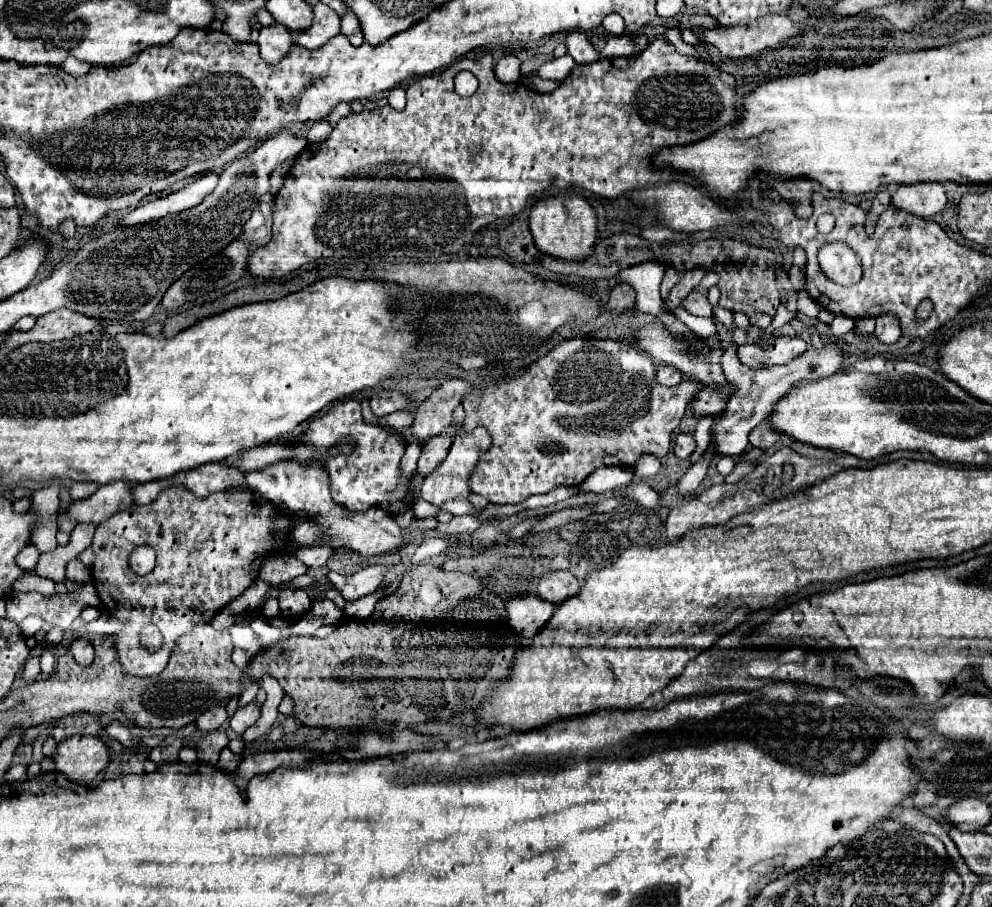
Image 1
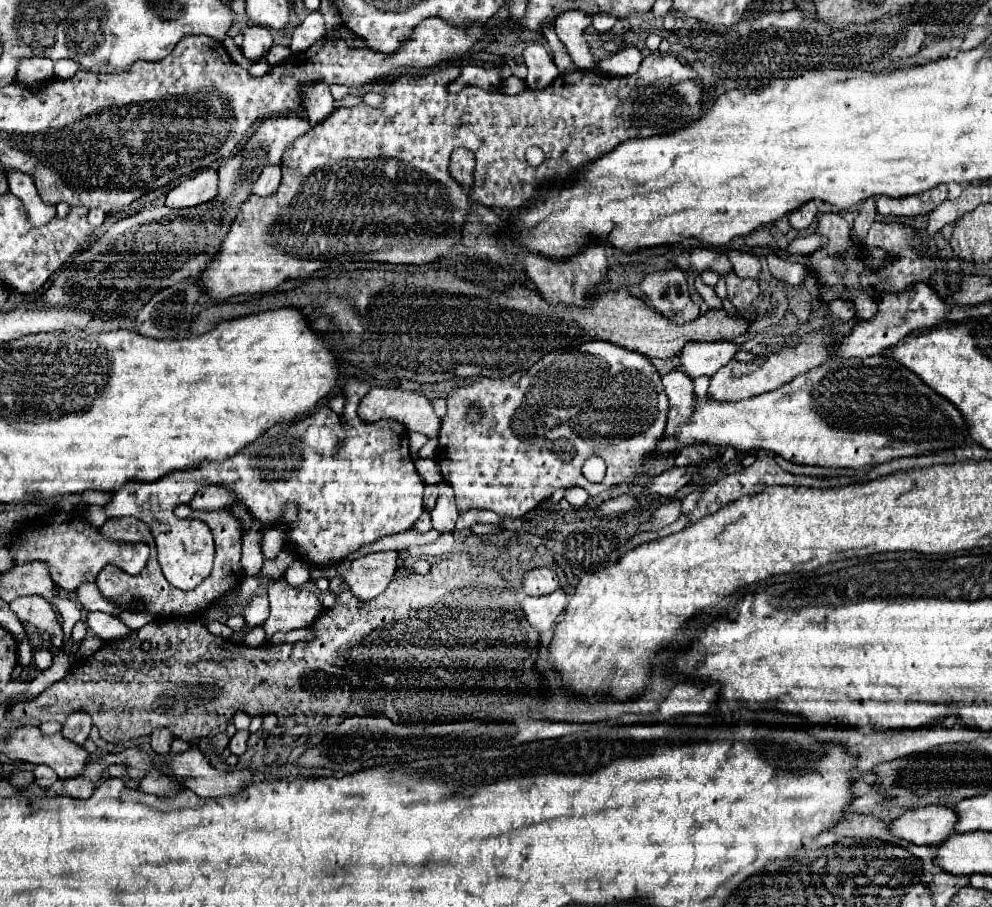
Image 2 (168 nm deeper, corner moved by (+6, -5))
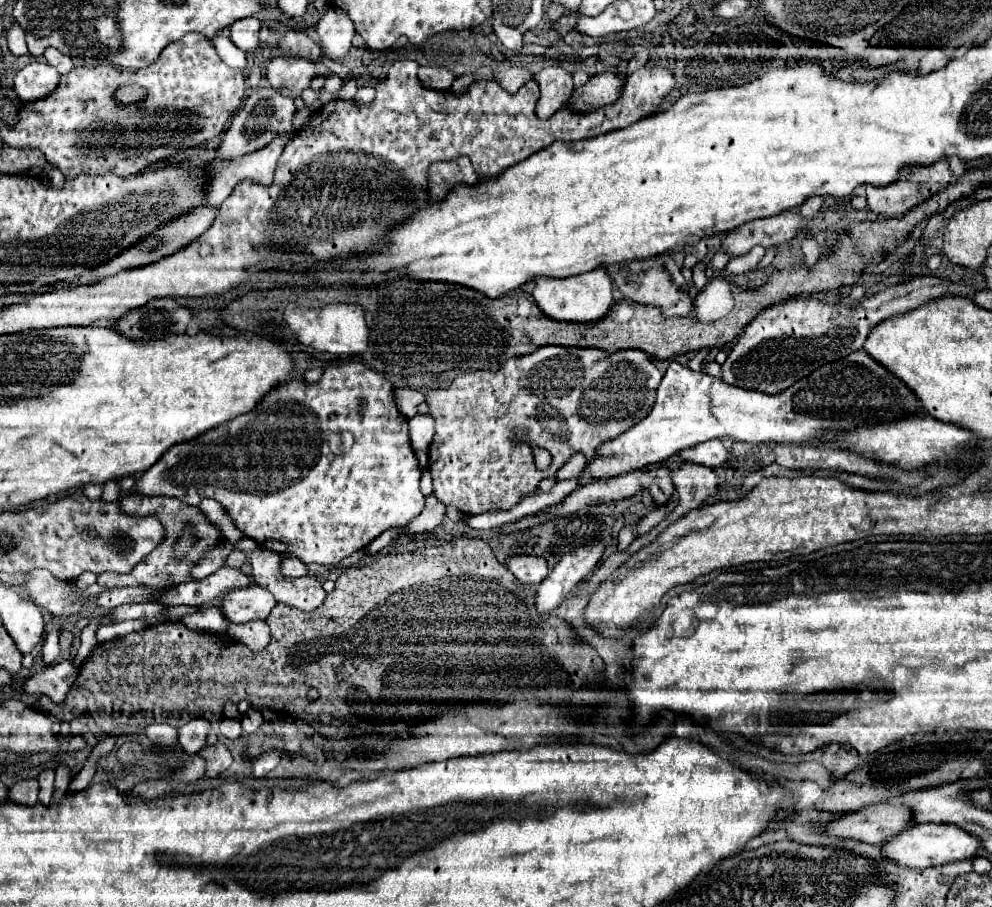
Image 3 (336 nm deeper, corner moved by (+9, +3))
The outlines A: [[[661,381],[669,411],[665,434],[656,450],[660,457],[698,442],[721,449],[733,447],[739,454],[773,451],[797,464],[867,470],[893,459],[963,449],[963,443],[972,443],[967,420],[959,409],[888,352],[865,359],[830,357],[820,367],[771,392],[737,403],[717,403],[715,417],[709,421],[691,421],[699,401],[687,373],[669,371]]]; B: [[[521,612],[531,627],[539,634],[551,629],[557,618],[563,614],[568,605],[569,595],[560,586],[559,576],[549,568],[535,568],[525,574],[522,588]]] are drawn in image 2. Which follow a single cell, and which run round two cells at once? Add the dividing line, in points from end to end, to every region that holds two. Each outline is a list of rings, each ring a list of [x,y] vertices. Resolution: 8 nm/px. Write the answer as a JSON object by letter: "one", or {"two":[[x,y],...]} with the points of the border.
{"A":"one","B":{"two":[[560,588],[543,596],[523,595]]}}

